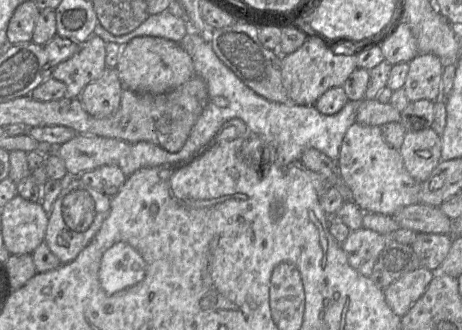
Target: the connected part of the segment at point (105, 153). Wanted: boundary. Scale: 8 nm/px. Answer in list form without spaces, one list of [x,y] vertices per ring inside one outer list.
[[[77,134],[69,141],[55,147],[55,152],[63,159],[68,175],[75,177],[103,165],[118,165],[120,158],[129,152],[130,145],[117,138]]]

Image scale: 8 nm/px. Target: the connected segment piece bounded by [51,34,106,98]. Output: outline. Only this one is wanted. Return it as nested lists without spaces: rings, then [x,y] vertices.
[[[94,34],[81,44],[76,54],[55,67],[51,78],[66,84],[65,97],[77,98],[89,83],[103,74],[105,58],[106,43]]]

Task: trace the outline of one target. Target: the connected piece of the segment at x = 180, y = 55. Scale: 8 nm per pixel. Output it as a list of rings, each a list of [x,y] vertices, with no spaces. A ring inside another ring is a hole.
[[[138,36],[122,46],[115,68],[122,89],[152,94],[175,89],[195,75],[192,59],[179,43],[155,36]]]

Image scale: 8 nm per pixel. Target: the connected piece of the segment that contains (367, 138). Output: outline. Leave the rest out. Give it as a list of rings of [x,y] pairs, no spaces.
[[[354,122],[346,131],[337,159],[341,176],[353,195],[353,202],[364,213],[392,216],[399,209],[418,203],[421,182],[407,172],[399,150],[390,146],[383,138],[380,127]]]

